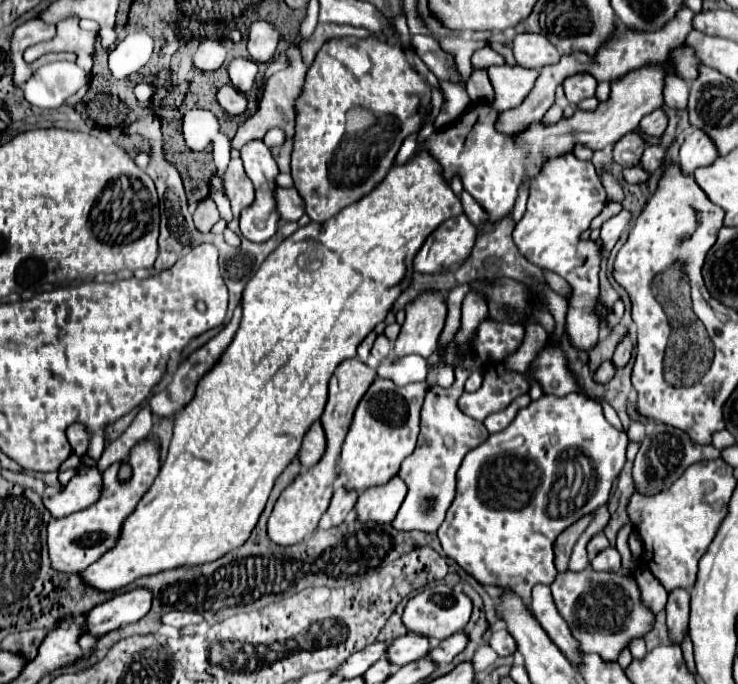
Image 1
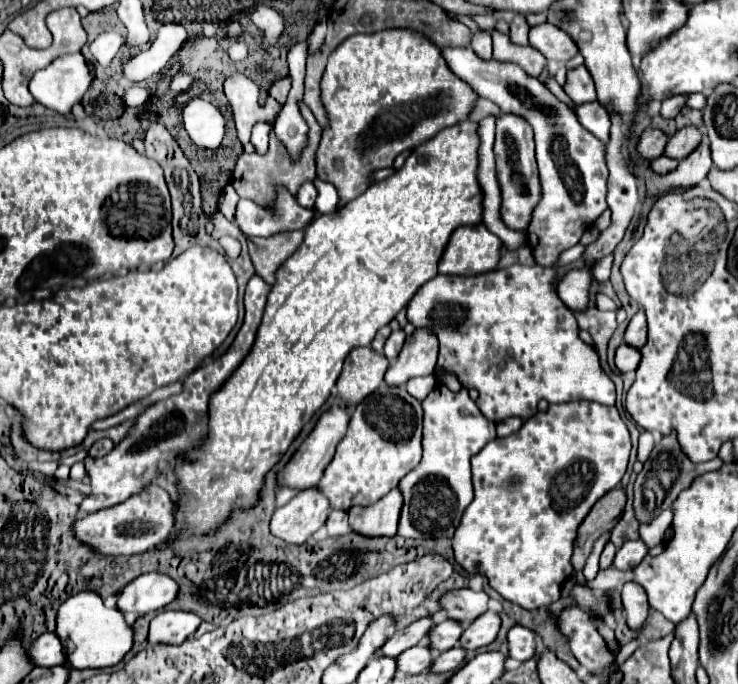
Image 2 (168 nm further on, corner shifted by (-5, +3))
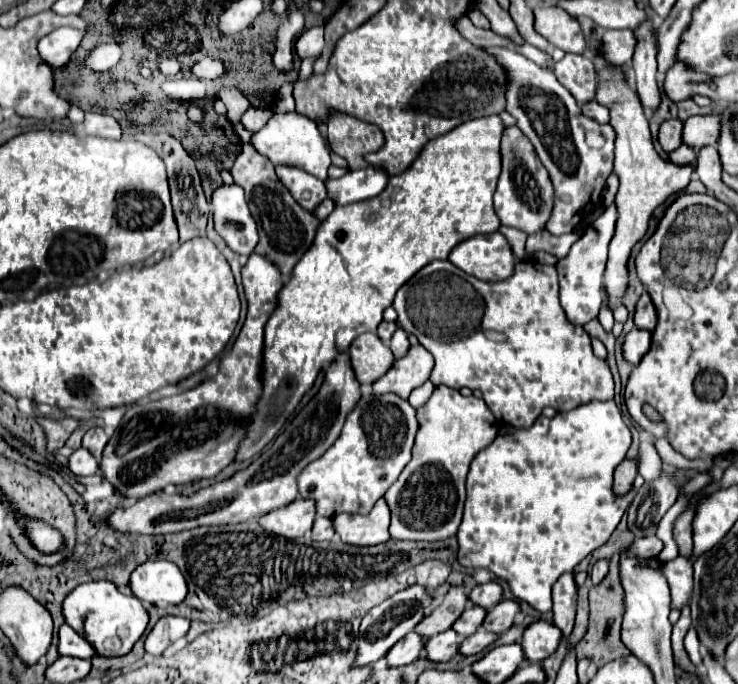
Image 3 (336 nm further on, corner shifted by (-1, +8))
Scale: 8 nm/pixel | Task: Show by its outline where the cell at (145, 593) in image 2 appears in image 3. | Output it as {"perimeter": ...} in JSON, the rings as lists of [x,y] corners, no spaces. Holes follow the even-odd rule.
{"perimeter":[[[150,561],[136,567],[130,579],[132,593],[148,603],[182,603],[186,597],[186,579],[170,561]]]}

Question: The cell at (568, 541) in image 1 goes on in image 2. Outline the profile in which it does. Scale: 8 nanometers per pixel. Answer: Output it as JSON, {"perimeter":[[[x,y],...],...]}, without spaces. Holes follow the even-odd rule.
{"perimeter":[[[618,486],[618,488],[610,490],[608,494],[604,494],[604,498],[600,498],[596,502],[596,506],[592,506],[590,514],[580,524],[578,536],[574,542],[574,552],[572,552],[572,560],[570,560],[574,566],[574,572],[580,572],[584,568],[584,562],[592,550],[594,540],[604,530],[612,530],[614,524],[620,520],[624,504],[626,504],[626,492]]]}

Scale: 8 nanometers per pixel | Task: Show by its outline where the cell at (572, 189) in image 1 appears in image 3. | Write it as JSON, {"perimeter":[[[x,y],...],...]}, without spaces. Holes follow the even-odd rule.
{"perimeter":[[[494,47],[488,53],[508,69],[508,113],[518,119],[520,131],[532,141],[556,189],[556,205],[546,229],[552,235],[570,233],[600,203],[602,189],[614,165],[616,133],[612,125],[600,125],[584,117],[576,99],[558,83],[550,69],[510,49]]]}

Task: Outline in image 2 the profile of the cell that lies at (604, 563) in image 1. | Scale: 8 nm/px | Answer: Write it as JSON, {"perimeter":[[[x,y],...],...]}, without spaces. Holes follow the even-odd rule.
{"perimeter":[[[642,540],[624,542],[622,548],[616,552],[612,566],[618,568],[618,570],[630,570],[632,566],[638,566],[642,562],[646,552],[648,552],[648,548],[646,548],[646,544]]]}

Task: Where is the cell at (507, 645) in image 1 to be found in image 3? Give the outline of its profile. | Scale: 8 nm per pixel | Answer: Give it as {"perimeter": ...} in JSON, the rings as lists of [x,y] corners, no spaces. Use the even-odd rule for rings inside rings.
{"perimeter":[[[534,621],[532,625],[526,627],[524,637],[522,637],[522,647],[526,653],[526,659],[530,661],[542,661],[546,657],[550,657],[560,641],[562,641],[562,631],[550,623],[550,621]]]}

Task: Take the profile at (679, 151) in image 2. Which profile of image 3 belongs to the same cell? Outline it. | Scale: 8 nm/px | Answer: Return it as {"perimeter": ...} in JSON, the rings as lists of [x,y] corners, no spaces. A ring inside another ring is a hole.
{"perimeter":[[[696,115],[684,121],[684,143],[700,149],[704,145],[716,145],[720,137],[720,115]]]}

